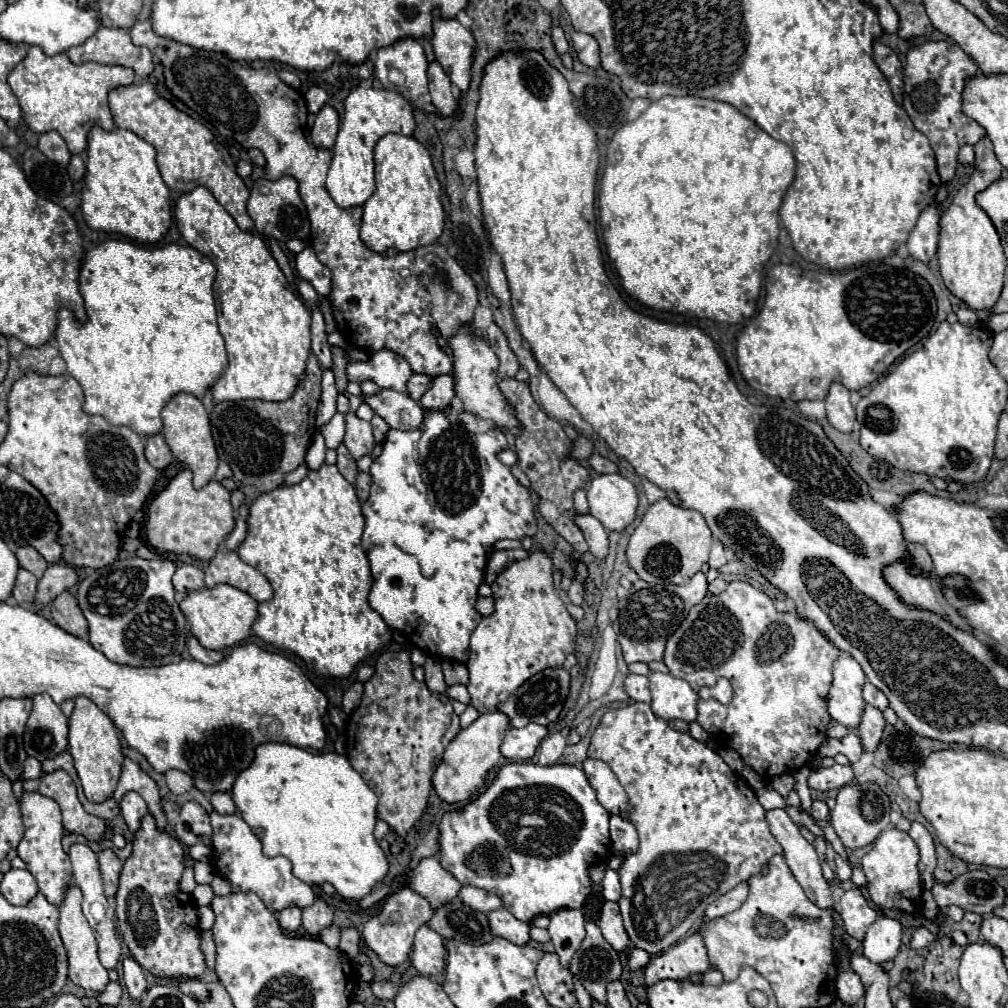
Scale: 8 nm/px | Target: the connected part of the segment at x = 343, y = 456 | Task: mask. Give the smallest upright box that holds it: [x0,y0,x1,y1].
[336,444,358,484]

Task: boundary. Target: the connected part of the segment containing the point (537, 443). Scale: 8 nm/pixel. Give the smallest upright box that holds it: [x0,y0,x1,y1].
[498,378,588,552]

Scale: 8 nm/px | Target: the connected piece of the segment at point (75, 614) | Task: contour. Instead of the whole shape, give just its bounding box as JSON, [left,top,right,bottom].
[52,592,88,636]

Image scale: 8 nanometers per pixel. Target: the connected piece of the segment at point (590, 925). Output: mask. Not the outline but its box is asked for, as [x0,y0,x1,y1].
[570,922,622,1004]

